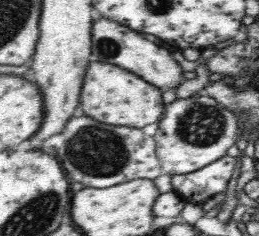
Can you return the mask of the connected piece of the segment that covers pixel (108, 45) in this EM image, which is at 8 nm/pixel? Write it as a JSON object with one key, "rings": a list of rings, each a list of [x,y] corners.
{"rings":[[[105,16],[93,21],[91,33],[92,51],[93,57],[95,57],[93,61],[119,65],[119,67],[143,77],[145,81],[149,81],[149,83],[156,85],[161,90],[177,87],[183,81],[184,69],[182,69],[182,63],[177,64],[170,51],[149,41],[143,34]]]}

